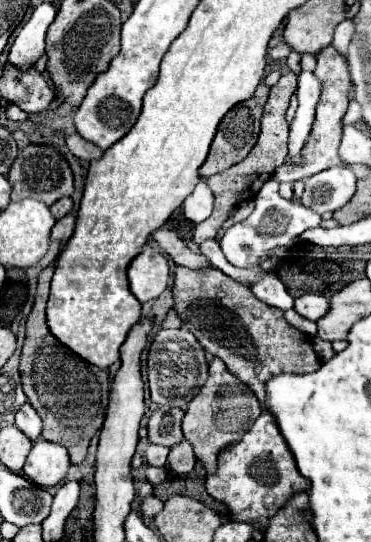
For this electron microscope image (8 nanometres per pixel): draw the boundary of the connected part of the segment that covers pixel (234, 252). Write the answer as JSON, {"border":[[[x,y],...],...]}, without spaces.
{"border":[[[268,180],[262,186],[262,190],[256,194],[254,212],[246,220],[242,220],[242,222],[238,222],[226,230],[226,234],[220,240],[220,248],[232,265],[239,268],[254,268],[260,264],[260,258],[264,256],[264,252],[268,252],[268,248],[290,246],[296,236],[300,236],[308,228],[316,228],[320,222],[322,222],[320,214],[312,212],[310,208],[304,208],[298,202],[284,200],[278,194],[278,182]]]}

